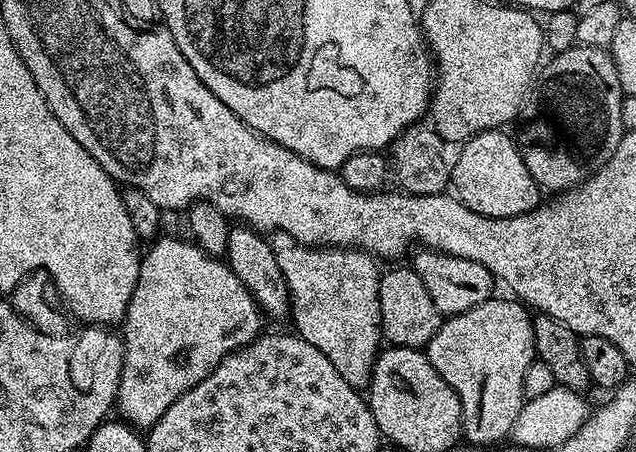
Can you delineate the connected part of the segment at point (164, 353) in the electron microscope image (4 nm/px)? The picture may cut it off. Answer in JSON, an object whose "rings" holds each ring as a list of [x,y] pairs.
{"rings":[[[166,235],[160,236],[148,249],[151,250],[142,254],[137,287],[121,322],[123,370],[117,398],[118,416],[139,431],[150,430],[157,419],[161,419],[161,415],[165,415],[165,411],[181,399],[181,395],[208,377],[219,366],[221,359],[242,345],[250,345],[260,336],[265,324],[259,304],[253,295],[249,295],[245,283],[233,275],[226,260],[210,257],[190,240],[182,241],[179,237]]]}

